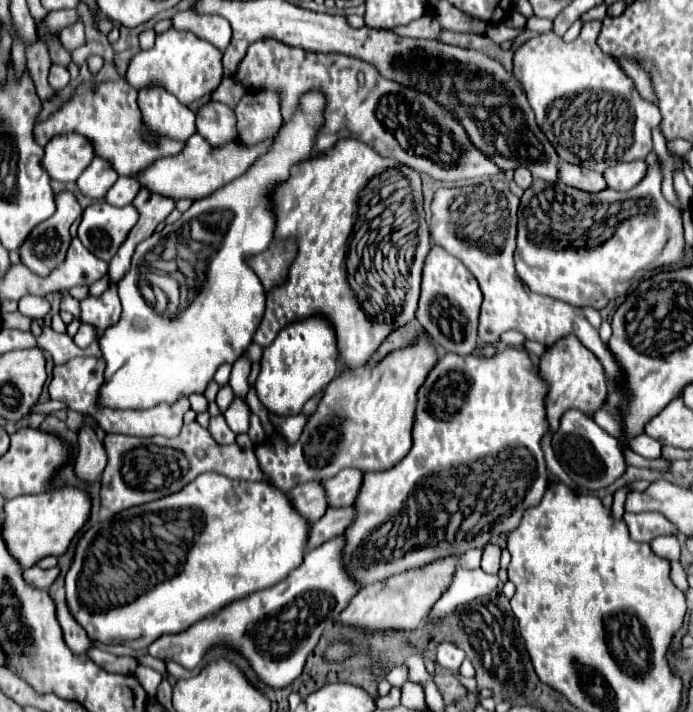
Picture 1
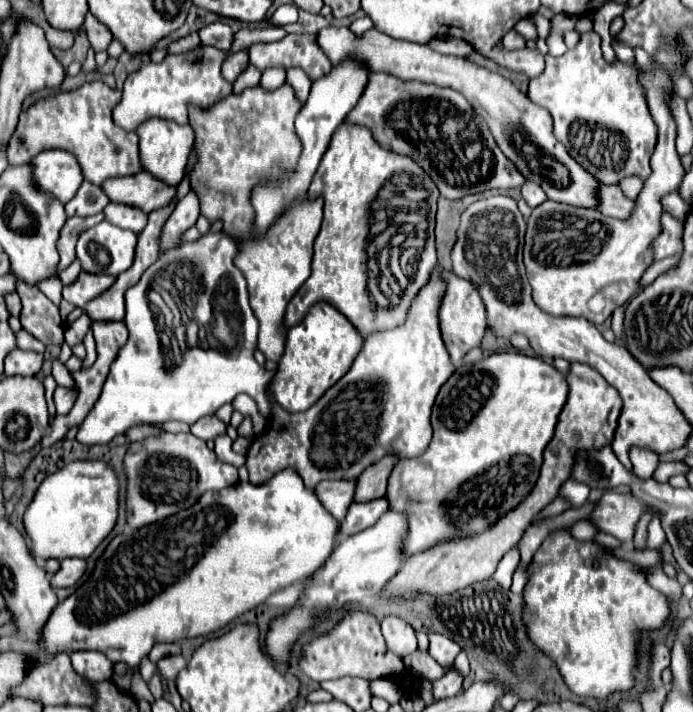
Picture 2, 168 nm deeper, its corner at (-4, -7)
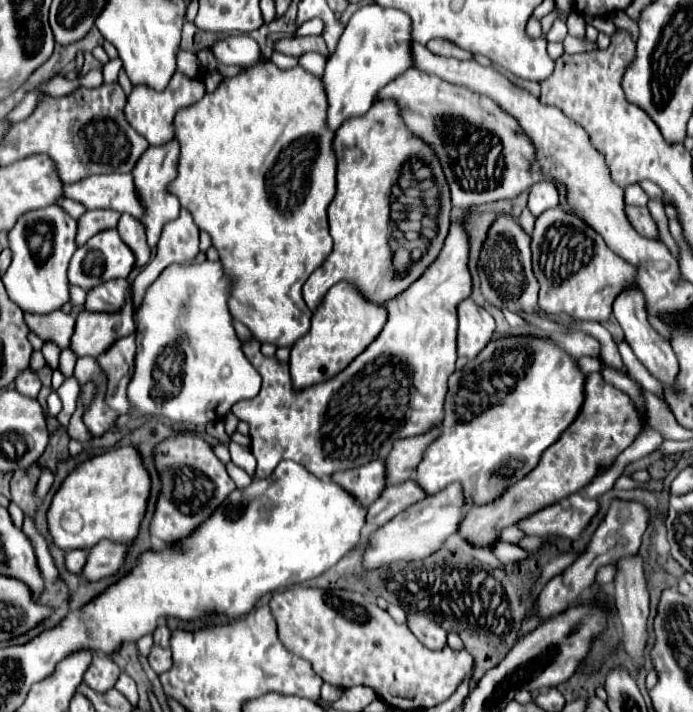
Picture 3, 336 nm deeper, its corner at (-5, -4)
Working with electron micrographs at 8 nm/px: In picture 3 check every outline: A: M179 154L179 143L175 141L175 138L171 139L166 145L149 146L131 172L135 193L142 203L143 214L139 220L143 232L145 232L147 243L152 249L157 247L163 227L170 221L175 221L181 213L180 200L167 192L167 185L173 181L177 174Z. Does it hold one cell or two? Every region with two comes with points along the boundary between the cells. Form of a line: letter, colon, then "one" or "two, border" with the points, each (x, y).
A: one

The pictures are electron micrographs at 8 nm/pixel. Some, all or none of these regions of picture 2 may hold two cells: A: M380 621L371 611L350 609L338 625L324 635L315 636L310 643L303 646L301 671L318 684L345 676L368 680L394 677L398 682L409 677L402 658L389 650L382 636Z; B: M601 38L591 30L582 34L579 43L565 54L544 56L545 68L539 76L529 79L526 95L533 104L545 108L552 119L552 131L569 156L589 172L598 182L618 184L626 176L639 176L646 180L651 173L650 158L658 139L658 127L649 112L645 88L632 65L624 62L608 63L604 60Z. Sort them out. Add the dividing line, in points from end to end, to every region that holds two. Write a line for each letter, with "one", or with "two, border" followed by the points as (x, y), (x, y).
A: one
B: one

